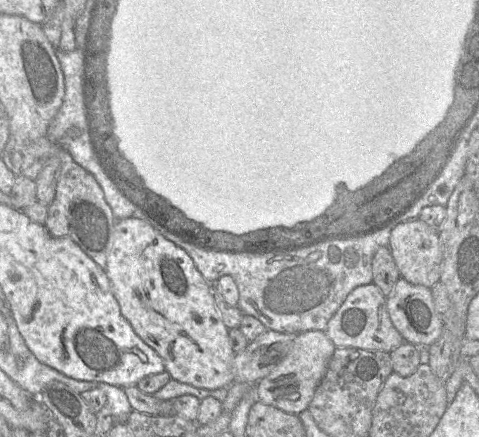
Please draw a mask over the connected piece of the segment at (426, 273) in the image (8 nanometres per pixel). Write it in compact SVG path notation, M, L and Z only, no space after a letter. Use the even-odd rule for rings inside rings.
M420 219L402 222L390 235L389 248L400 276L414 285L431 288L440 279L442 250L438 229Z

